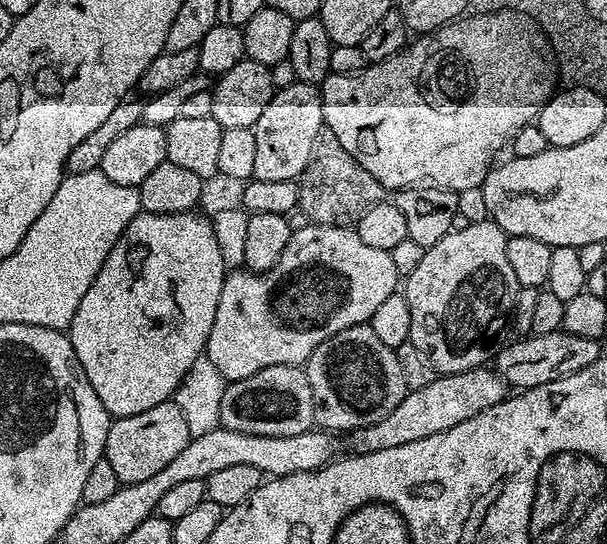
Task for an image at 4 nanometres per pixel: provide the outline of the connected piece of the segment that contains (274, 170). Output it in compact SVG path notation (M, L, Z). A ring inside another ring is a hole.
M296 81L291 87L283 87L276 90L272 99L263 107L263 115L253 124L255 135L255 171L253 177L256 180L263 179L297 179L307 167L307 163L313 157L313 149L317 146L317 138L320 137L325 124L323 107L321 106L321 94L318 86L304 85L302 81Z

